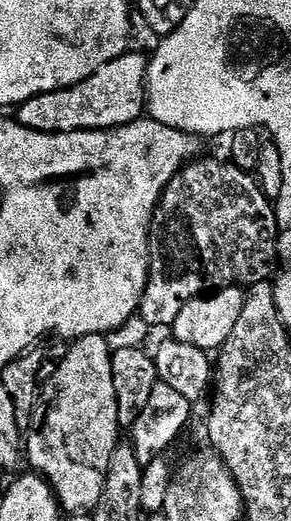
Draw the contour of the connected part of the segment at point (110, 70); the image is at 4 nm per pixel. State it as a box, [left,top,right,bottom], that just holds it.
[16,50,147,132]

